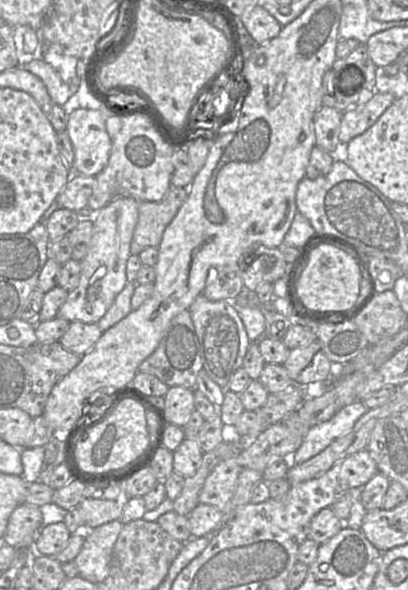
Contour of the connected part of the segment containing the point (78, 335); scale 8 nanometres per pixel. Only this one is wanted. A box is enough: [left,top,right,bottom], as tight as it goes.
[58,321,102,356]

